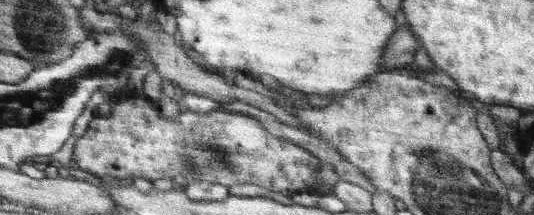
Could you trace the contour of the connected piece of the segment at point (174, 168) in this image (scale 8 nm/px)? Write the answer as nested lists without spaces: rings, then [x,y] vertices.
[[[132,97],[126,105],[126,99],[112,105],[111,113],[99,115],[89,123],[87,131],[76,140],[73,148],[73,159],[81,171],[87,171],[94,177],[109,176],[113,179],[130,181],[134,179],[145,179],[156,181],[156,179],[173,178],[175,175],[183,175],[190,182],[208,181],[208,183],[220,183],[227,188],[232,185],[260,185],[268,191],[278,191],[282,194],[296,192],[310,193],[334,193],[334,185],[318,185],[318,166],[320,160],[310,155],[310,167],[308,167],[308,151],[304,146],[298,147],[294,142],[285,138],[278,139],[271,134],[265,126],[261,125],[258,118],[250,117],[248,113],[226,111],[208,111],[205,114],[190,111],[183,108],[181,114],[176,117],[166,117],[159,112],[155,103],[147,98],[144,117],[140,117],[140,97]]]

